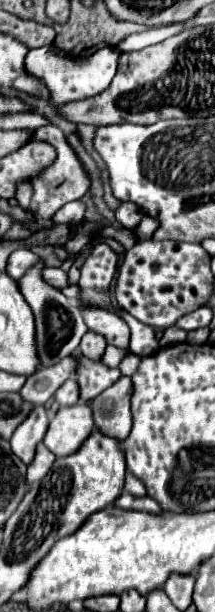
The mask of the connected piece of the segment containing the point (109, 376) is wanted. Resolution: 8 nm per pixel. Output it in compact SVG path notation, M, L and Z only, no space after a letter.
M76 351L74 357L82 363L78 367L78 383L80 383L80 391L82 391L80 393L82 401L94 399L96 395L100 395L104 389L108 389L120 377L118 369L110 369L102 363L88 361L80 351Z

